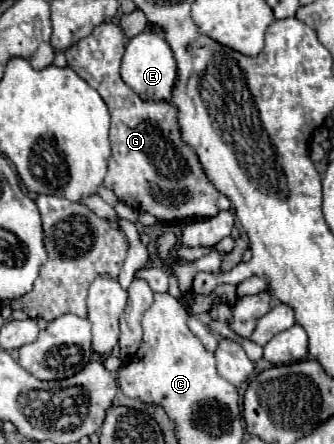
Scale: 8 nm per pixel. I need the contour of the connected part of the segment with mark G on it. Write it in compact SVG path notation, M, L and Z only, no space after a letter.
M101 23L97 25L85 39L75 43L71 49L67 49L67 65L83 79L87 81L97 93L103 97L109 115L111 115L111 149L113 155L109 159L109 171L105 177L105 187L111 189L123 203L131 205L133 209L147 211L155 215L159 221L173 221L173 219L185 219L185 217L213 217L219 213L217 209L217 199L219 191L213 187L213 183L207 179L203 165L185 145L181 139L181 129L177 125L177 107L169 101L143 101L139 95L129 89L121 75L119 75L119 65L121 65L121 55L125 51L125 35L119 25L115 23Z

